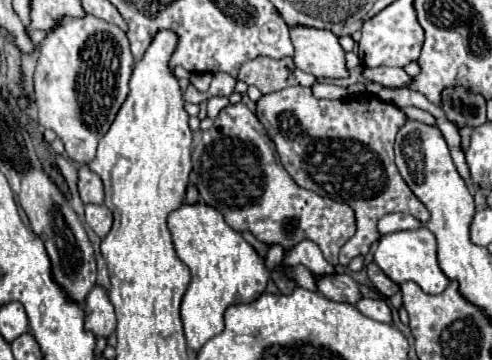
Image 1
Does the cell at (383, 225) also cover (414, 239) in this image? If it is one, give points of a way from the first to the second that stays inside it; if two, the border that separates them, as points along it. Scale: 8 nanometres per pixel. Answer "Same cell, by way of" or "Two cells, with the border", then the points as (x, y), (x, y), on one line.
Two cells, with the border (380, 236), (385, 236), (386, 234), (391, 234), (392, 232), (418, 230), (418, 228), (425, 227)

